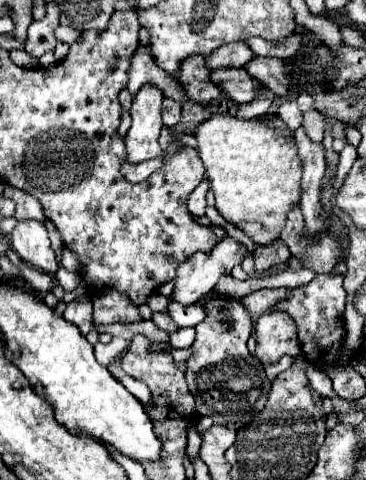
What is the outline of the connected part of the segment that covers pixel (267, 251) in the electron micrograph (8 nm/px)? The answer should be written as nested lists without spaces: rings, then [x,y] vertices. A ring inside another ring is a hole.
[[[281,241],[277,246],[257,246],[257,250],[253,252],[253,260],[255,260],[255,270],[263,272],[269,270],[273,264],[286,262],[291,256],[287,245]]]

